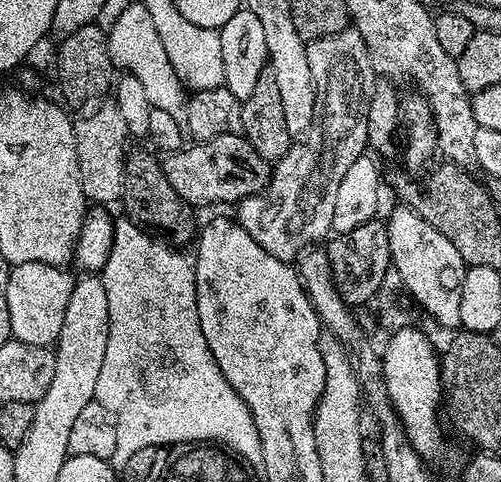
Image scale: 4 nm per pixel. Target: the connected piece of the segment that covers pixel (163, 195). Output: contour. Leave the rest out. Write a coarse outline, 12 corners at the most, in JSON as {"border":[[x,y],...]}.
{"border":[[145,150],[126,155],[129,222],[176,245],[199,232],[196,209]]}

